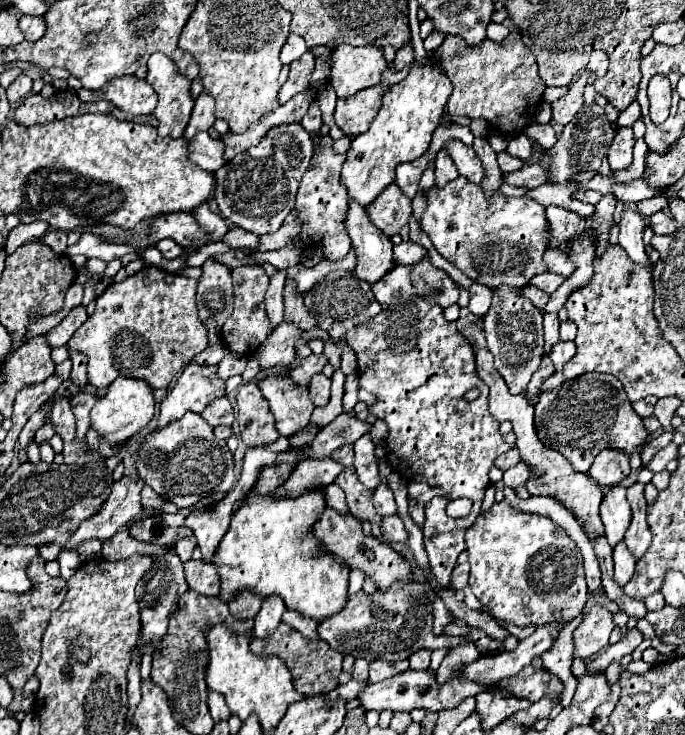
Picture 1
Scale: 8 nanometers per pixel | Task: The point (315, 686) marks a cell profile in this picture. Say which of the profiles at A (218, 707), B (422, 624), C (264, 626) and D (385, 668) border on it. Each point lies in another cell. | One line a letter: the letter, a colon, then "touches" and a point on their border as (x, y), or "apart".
A: apart
B: touches (330, 645)
C: touches (269, 635)
D: apart

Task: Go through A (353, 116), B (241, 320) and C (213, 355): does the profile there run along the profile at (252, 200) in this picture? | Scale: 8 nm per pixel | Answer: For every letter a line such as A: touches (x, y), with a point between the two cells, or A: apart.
A: apart
B: apart
C: apart

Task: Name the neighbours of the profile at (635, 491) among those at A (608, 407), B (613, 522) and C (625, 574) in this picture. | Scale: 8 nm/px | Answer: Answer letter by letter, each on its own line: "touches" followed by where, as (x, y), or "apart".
A: apart
B: touches (631, 513)
C: touches (629, 550)

